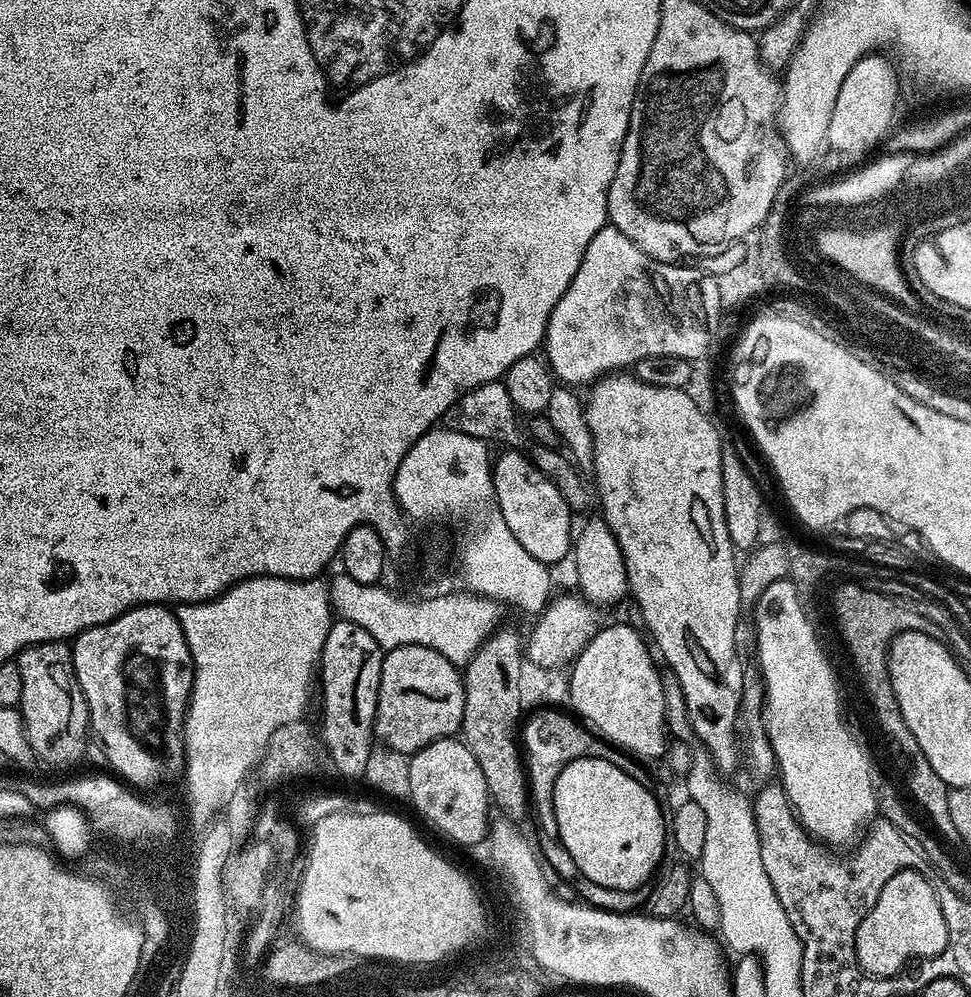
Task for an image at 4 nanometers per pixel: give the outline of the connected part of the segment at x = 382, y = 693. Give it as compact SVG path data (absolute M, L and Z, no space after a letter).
M411 644L387 649L380 671L375 710L375 735L383 747L393 748L395 752L415 754L435 740L455 737L460 732L460 723L464 717L464 677L461 669L438 654L438 650L430 650L426 646Z

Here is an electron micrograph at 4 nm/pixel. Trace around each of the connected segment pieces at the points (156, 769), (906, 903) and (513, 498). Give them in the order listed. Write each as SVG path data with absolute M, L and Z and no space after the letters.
M137 604L136 607L129 608L127 612L123 612L121 616L110 622L79 632L71 641L71 646L74 674L78 678L78 686L82 686L82 694L88 703L88 718L95 735L96 732L100 735L104 756L112 763L111 771L119 774L129 785L140 790L156 788L167 780L179 781L184 771L184 713L188 706L188 697L192 695L192 655L186 638L182 634L182 626L176 621L175 611L163 604Z
M919 869L899 871L890 878L878 896L878 902L868 912L866 918L859 924L855 935L855 956L859 968L868 976L887 979L895 977L897 972L909 959L935 957L946 948L949 934L946 930L945 915L942 914L941 904L937 900L935 885L928 882Z
M504 450L500 457L495 457L492 465L492 485L496 491L496 504L500 508L510 534L522 542L522 550L538 562L555 566L559 560L566 561L573 551L574 513L566 499L559 493L558 486L548 479L523 451Z

